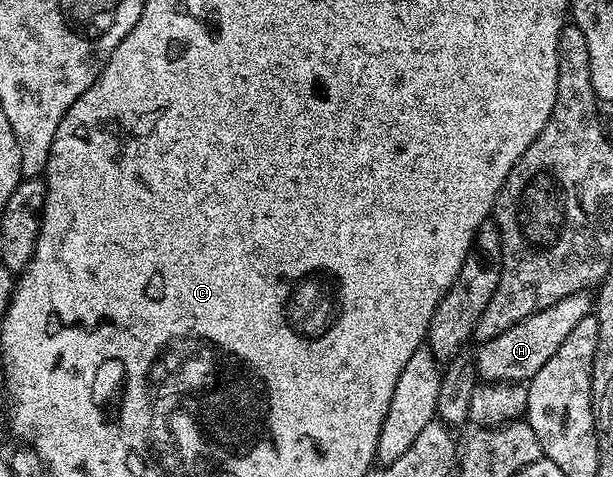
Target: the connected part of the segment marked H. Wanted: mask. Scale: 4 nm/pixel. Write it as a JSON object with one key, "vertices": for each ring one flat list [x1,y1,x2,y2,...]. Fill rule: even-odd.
{"vertices":[[583,291,573,293,556,303,552,307,544,307,508,327,500,335,492,339,481,342,476,349,476,368,478,376,482,381,516,381,519,383,529,382,531,377,556,355,556,350,560,348,560,343,568,339,568,334,572,332,576,323,580,319,591,316,592,297,589,292]]}

